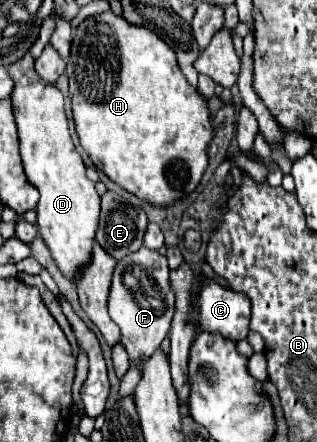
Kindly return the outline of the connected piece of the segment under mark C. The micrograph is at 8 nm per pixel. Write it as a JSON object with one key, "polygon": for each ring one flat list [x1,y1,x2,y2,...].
{"polygon":[[202,278,198,290,200,330,220,334,232,342,248,336,250,324,250,300,246,294,220,286,212,278]]}

